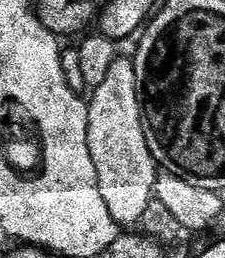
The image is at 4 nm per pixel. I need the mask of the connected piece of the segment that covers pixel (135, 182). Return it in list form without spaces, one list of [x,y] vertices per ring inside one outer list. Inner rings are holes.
[[[118,58],[107,71],[102,86],[91,89],[87,106],[90,158],[98,174],[98,190],[102,190],[102,198],[110,209],[110,218],[121,226],[139,225],[146,206],[154,198],[158,169],[142,130],[135,63]]]

